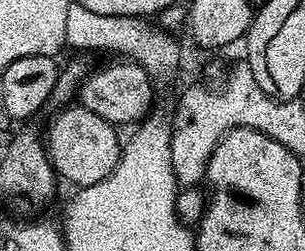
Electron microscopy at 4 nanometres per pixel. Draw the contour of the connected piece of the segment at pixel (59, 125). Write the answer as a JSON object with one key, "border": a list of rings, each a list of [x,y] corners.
{"border":[[[66,105],[44,131],[46,152],[50,154],[50,164],[54,167],[59,180],[74,183],[75,188],[96,185],[96,181],[104,181],[122,156],[123,140],[118,139],[119,128],[115,124],[104,121],[104,117],[96,117],[92,109],[81,105]]]}

